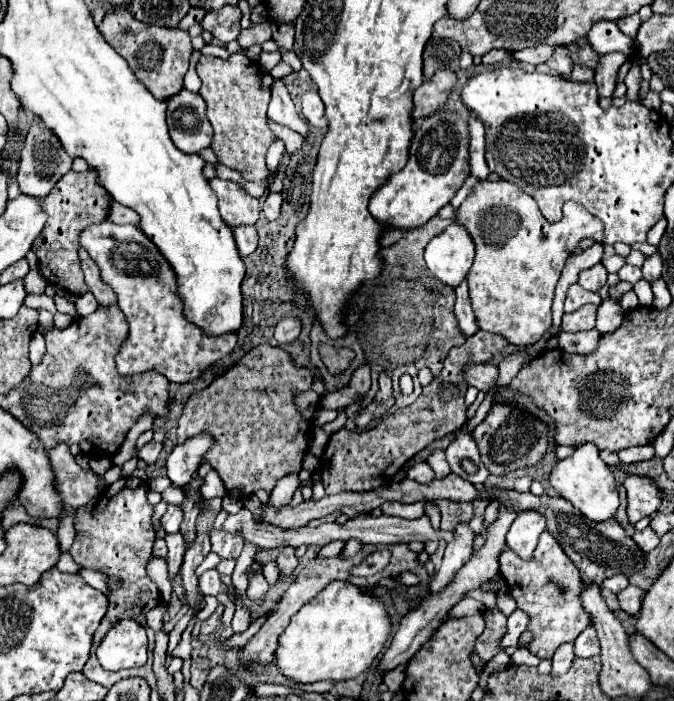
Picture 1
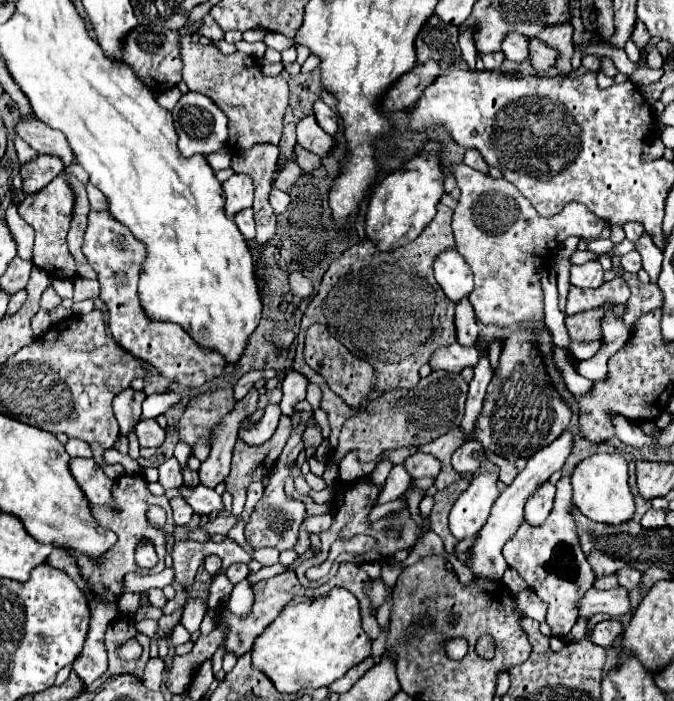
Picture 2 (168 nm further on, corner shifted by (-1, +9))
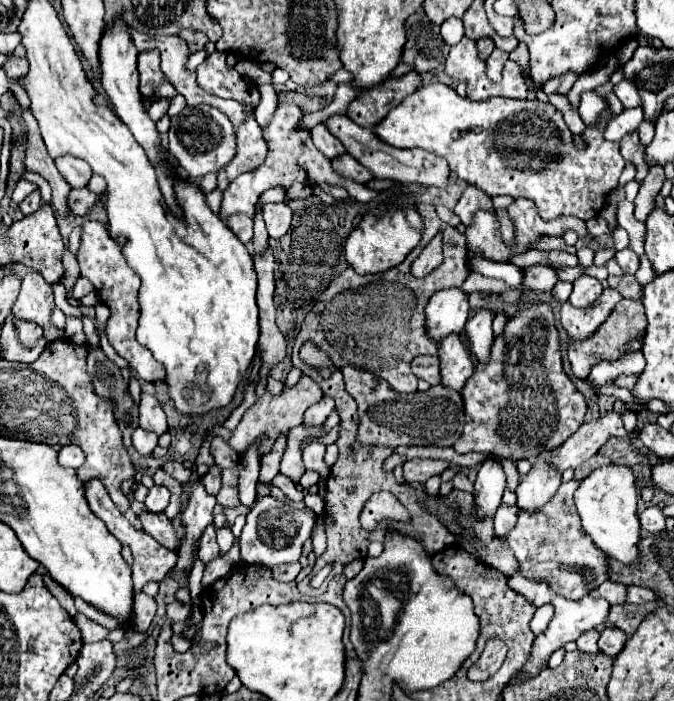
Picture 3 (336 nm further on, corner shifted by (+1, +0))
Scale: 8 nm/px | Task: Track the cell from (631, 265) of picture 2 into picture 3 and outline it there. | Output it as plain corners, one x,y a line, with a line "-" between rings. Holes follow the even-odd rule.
630,248
620,250
620,252
616,252
614,258
618,260
618,264
622,266
622,270
624,270
626,274
636,274
636,270
638,270
638,266
640,266
640,260
638,260
638,254
636,254
634,250
630,250

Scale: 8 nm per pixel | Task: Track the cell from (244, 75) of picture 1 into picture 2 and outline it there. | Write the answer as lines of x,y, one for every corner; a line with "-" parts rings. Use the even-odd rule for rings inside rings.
190,37
180,39
180,51
184,61
182,75
188,89
210,97
228,115
230,151
244,151
262,143
278,145
282,137
284,111
290,97
288,81
282,75
268,77
260,71
258,59
240,51
222,55
216,45
200,45
194,43

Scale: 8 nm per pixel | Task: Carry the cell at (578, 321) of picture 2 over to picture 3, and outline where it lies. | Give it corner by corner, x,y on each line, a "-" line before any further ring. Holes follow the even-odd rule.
622,298
620,304
610,314
610,318
606,320
606,324
602,324
602,328
594,336
590,336
590,340
570,342
570,346
568,346
568,360
572,364
574,376
580,378
580,380
584,380
584,378
590,376
590,368
594,364
598,364
602,360
614,362
614,360
618,360
626,352
638,352
638,350
642,350
644,330
646,330
646,314
644,314
642,300

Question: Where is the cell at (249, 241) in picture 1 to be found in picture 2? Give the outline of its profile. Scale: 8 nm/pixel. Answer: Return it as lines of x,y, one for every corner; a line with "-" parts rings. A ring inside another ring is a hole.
244,209
244,211
236,213
234,221
236,221
236,225
238,225
238,229
240,229
240,233
244,235
246,241
252,241
252,239
256,237
256,229
254,229
254,213
252,213
252,209

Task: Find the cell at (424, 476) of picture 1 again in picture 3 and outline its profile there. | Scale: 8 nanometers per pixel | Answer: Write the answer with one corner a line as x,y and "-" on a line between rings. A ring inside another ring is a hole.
406,460
404,480
424,484
430,476
442,474
450,464
446,460

